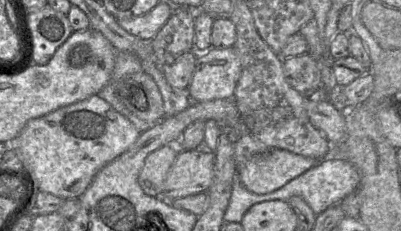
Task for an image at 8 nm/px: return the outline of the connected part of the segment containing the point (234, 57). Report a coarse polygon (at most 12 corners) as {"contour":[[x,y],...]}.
{"contour":[[234,47],[195,53],[192,102],[233,98],[242,72]]}

